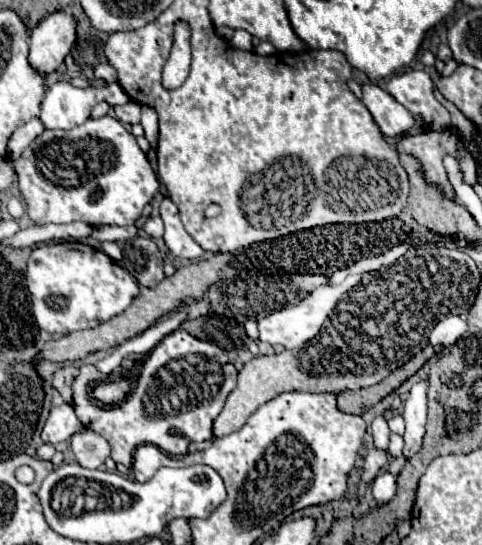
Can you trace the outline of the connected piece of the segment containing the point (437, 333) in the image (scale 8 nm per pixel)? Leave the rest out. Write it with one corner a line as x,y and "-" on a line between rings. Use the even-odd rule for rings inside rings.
446,316
430,332
430,344
432,346
450,346
458,338
462,338
462,334
466,334
466,322
460,316

